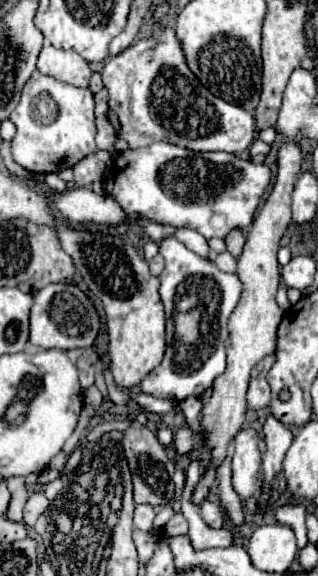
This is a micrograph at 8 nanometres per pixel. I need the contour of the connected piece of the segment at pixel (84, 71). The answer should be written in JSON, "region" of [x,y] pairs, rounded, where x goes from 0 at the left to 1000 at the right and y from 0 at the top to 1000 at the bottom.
{"region":[[[157,76],[132,83],[113,118],[126,128],[170,132],[233,149],[277,149],[277,139],[289,132],[277,108],[252,94],[239,94],[233,87],[189,87]]]}

